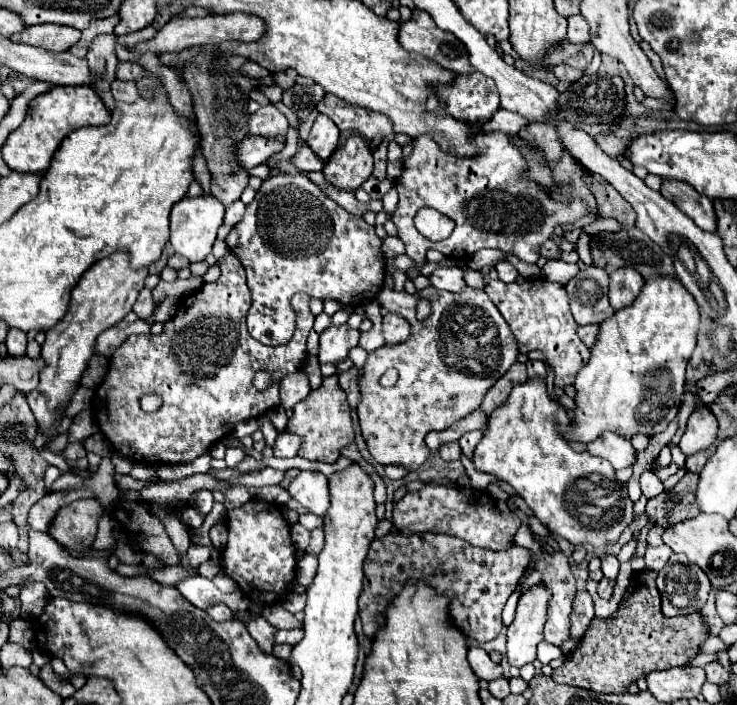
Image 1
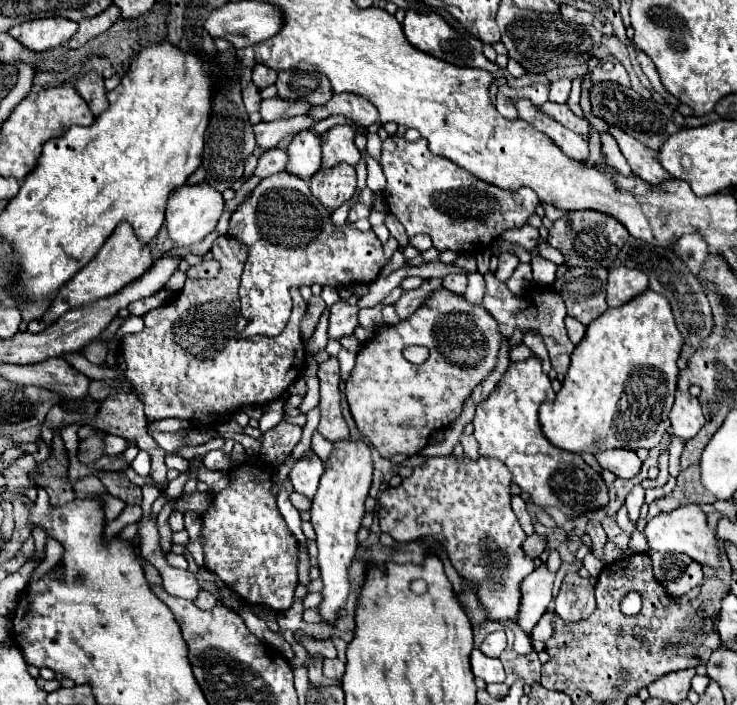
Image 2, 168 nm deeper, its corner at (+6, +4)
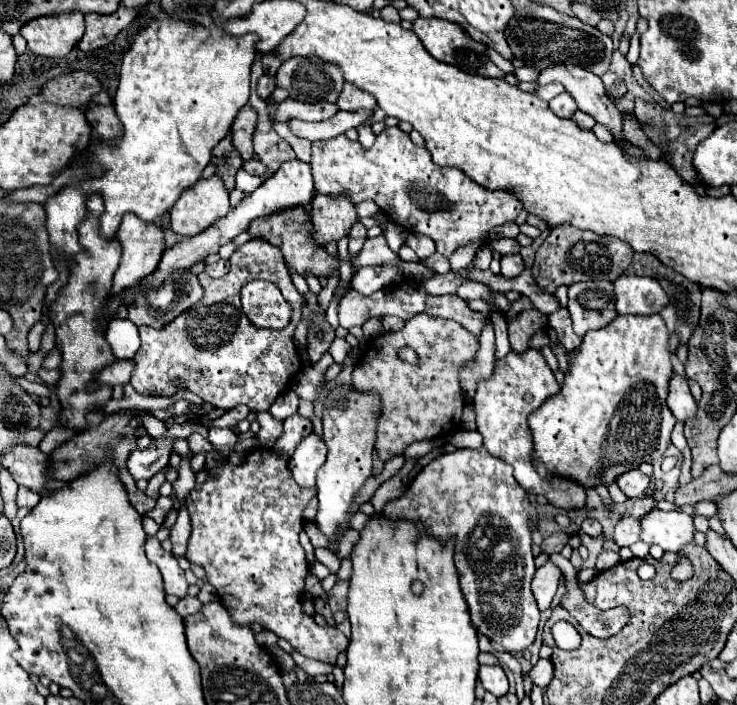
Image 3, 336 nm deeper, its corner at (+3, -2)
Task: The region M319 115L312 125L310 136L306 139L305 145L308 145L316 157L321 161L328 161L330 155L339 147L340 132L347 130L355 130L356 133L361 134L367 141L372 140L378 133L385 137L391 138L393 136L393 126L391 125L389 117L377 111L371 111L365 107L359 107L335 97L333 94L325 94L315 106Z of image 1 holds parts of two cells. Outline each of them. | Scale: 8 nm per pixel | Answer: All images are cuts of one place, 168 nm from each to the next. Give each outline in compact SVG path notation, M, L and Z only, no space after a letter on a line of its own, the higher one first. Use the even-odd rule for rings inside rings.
M325 94L315 108L319 114L324 114L334 121L340 132L352 129L367 141L372 140L378 133L388 138L393 136L389 117L365 107L352 105L333 94Z
M319 114L311 129L305 145L308 145L308 148L321 161L328 161L330 155L339 147L340 131L338 127L326 115Z

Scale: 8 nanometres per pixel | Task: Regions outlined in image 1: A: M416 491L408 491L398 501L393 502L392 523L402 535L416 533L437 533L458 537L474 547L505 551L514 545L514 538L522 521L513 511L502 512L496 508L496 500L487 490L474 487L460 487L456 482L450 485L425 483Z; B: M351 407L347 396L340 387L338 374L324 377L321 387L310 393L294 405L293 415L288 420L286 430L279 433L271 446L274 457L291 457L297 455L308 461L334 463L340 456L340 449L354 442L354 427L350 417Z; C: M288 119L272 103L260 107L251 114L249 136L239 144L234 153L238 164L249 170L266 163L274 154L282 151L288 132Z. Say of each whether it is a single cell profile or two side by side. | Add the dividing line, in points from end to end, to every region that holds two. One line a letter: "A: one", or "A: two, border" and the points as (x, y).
A: one
B: two, border (285, 430), (298, 434), (302, 438), (297, 450), (298, 454)
C: two, border (249, 136), (281, 135), (283, 137)

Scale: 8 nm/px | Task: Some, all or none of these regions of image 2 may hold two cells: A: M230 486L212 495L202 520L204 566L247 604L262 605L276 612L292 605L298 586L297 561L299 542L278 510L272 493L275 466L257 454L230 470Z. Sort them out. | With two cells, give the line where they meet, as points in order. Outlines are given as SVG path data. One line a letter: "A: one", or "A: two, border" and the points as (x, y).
A: one

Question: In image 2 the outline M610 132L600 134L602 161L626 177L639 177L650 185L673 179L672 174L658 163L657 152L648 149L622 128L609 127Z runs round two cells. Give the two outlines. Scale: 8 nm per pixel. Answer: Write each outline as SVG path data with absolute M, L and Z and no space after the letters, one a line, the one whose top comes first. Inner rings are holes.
M611 126L609 128L609 133L616 139L622 155L633 171L633 176L639 177L650 185L673 179L672 174L658 163L656 151L648 149L630 134L624 133L622 128Z
M610 133L600 134L601 139L601 156L602 161L610 168L611 165L615 167L614 171L619 172L626 177L632 177L633 171L626 161L624 155L616 143L616 139L612 137Z

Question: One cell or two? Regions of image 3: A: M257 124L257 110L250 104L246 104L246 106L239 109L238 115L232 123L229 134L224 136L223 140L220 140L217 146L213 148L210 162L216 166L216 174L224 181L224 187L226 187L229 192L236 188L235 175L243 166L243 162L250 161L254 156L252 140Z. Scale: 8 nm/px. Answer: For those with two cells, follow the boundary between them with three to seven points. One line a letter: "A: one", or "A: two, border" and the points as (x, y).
A: two, border (229, 133), (230, 142), (243, 161)

